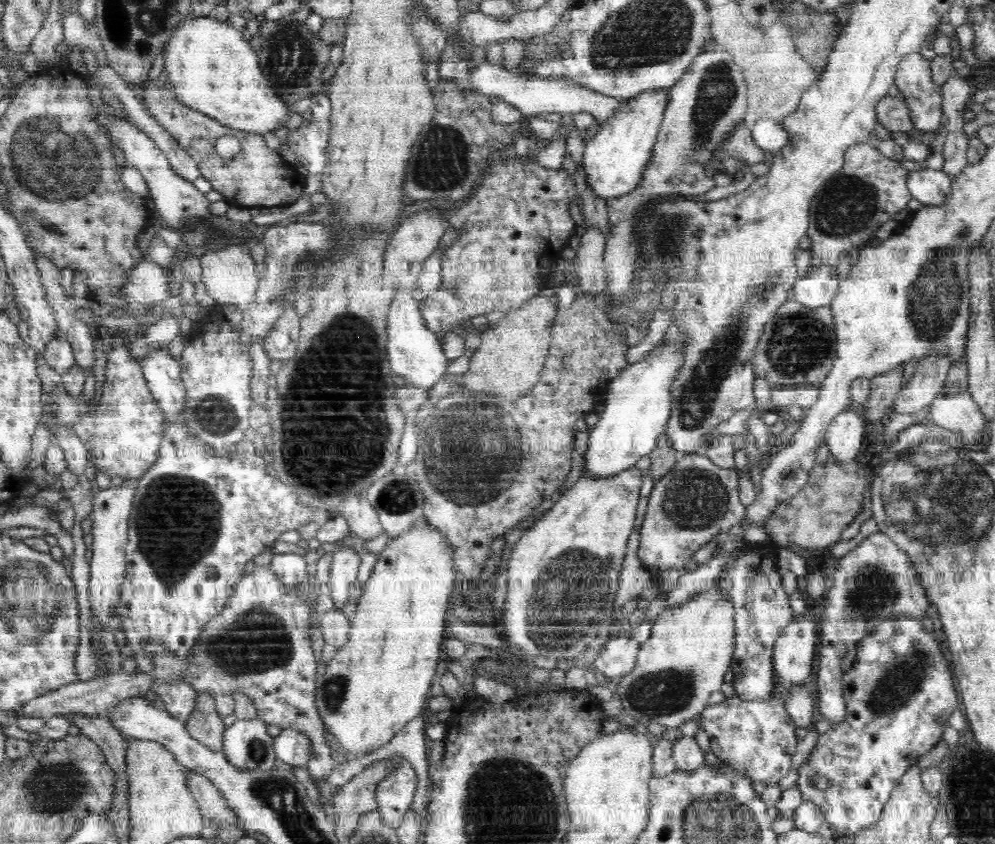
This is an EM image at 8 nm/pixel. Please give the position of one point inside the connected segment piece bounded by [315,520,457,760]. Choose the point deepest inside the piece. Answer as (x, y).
(376, 683)

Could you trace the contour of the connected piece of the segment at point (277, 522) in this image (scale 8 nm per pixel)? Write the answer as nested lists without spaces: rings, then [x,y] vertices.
[[[150,350],[148,356],[141,362],[143,369],[143,376],[148,384],[148,389],[151,392],[152,397],[158,400],[164,416],[168,418],[164,422],[164,432],[163,442],[160,446],[160,451],[158,451],[158,458],[156,464],[152,466],[148,472],[145,472],[138,481],[138,486],[136,487],[136,492],[133,498],[133,505],[131,513],[129,514],[129,526],[128,526],[128,542],[125,543],[124,554],[125,554],[125,570],[123,571],[123,581],[120,588],[119,601],[114,605],[114,615],[119,615],[121,618],[122,631],[125,634],[125,640],[127,645],[130,646],[134,657],[137,662],[137,669],[135,672],[144,673],[145,676],[150,676],[154,668],[154,659],[152,655],[148,655],[144,651],[144,642],[150,638],[154,638],[154,645],[160,645],[161,652],[160,655],[164,657],[176,658],[181,660],[181,662],[188,662],[190,656],[192,656],[192,650],[194,646],[200,642],[200,634],[204,632],[204,628],[208,625],[208,622],[212,618],[216,618],[222,610],[226,609],[227,600],[234,594],[234,586],[236,583],[244,576],[243,570],[247,562],[250,562],[254,556],[260,556],[264,554],[268,548],[273,546],[273,543],[280,538],[283,532],[288,532],[288,530],[296,530],[300,526],[306,526],[308,522],[319,521],[322,515],[318,513],[311,512],[311,508],[305,508],[304,504],[300,504],[298,501],[296,492],[293,492],[292,488],[288,485],[280,482],[278,480],[276,472],[274,472],[274,467],[272,464],[266,463],[262,457],[256,456],[255,447],[253,442],[242,440],[235,448],[232,448],[228,457],[214,457],[212,455],[212,449],[208,445],[204,445],[198,436],[193,436],[187,432],[187,426],[183,424],[183,418],[180,416],[182,408],[184,408],[185,394],[184,384],[181,380],[181,364],[178,360],[172,358],[169,353],[170,350]]]

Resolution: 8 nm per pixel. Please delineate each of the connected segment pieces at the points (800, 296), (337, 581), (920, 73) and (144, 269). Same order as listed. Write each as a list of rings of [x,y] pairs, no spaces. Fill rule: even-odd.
[[[831,266],[812,268],[806,276],[796,280],[793,293],[798,303],[803,306],[809,308],[829,306],[841,279]]]
[[[336,546],[333,552],[328,588],[334,602],[333,608],[340,611],[346,606],[353,590],[354,580],[360,570],[360,557],[351,546]]]
[[[911,52],[902,57],[895,72],[894,92],[908,104],[915,130],[922,132],[936,132],[943,116],[942,87],[932,81],[930,63],[919,52]]]
[[[145,259],[130,270],[130,281],[124,291],[135,307],[154,306],[170,298],[170,281],[172,277],[167,268]]]

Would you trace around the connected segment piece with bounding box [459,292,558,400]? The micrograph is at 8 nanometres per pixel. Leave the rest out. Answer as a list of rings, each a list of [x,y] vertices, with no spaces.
[[[555,292],[529,298],[520,309],[508,312],[497,324],[479,333],[482,344],[469,353],[470,368],[459,376],[462,389],[513,400],[534,387],[551,346],[551,329],[557,316]]]

